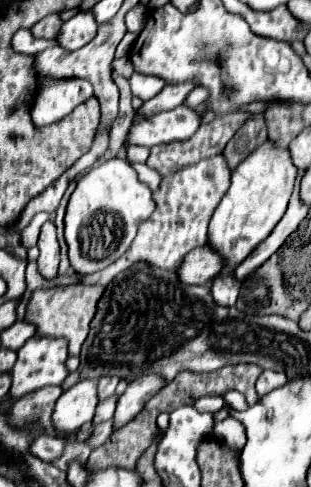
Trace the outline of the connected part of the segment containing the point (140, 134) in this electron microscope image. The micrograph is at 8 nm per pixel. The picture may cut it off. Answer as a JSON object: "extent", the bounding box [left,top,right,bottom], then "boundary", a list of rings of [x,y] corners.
{"extent":[129,106,203,146],"boundary":[[[177,106],[167,112],[159,112],[151,118],[139,120],[131,128],[129,144],[155,146],[169,144],[173,140],[187,140],[203,124],[203,116],[191,108]]]}

